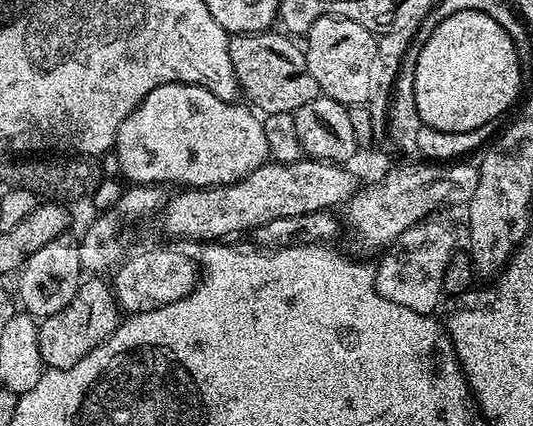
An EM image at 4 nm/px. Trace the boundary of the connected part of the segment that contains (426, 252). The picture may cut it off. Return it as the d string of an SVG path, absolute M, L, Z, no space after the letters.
M431 217L425 223L413 228L412 235L415 235L415 239L411 247L399 246L397 249L387 250L383 254L387 255L376 263L374 284L378 294L383 295L388 301L396 301L396 305L404 305L404 309L412 309L416 313L429 315L437 312L438 302L444 299L442 290L444 269L451 256L449 250L445 251L442 248L441 239L450 243L454 235L450 231L442 235L442 223L438 217Z

